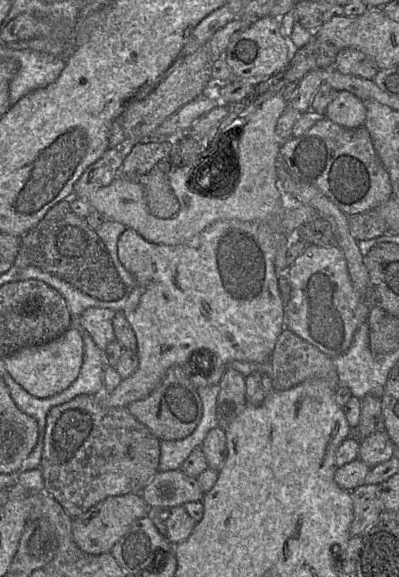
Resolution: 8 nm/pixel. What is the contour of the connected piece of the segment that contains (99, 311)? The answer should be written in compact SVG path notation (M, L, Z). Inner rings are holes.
M89 307L79 317L80 327L87 332L102 351L116 340L113 319L115 311L106 308Z

